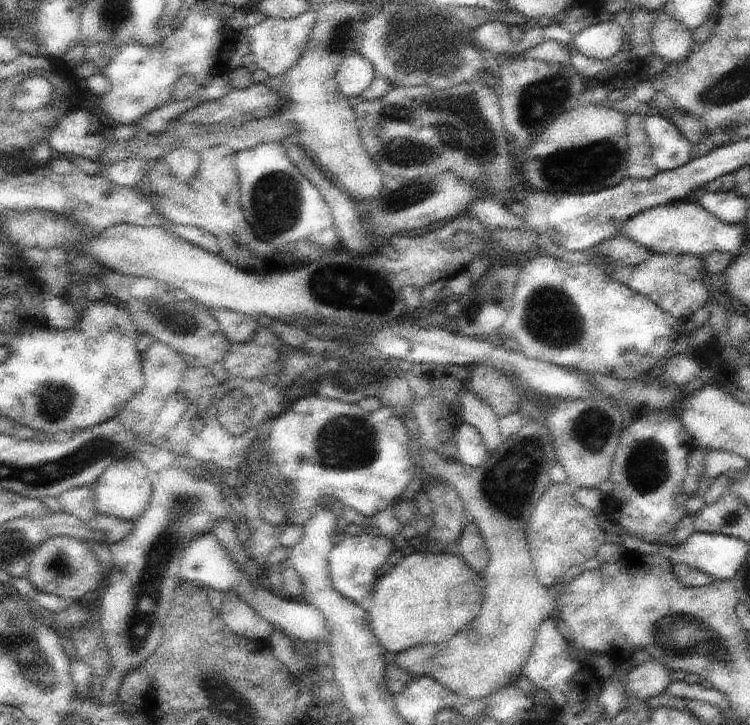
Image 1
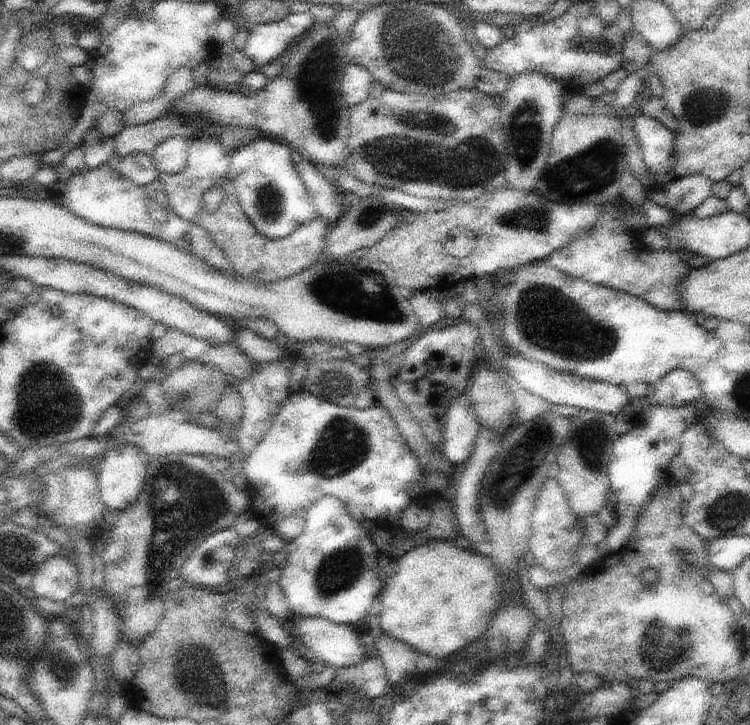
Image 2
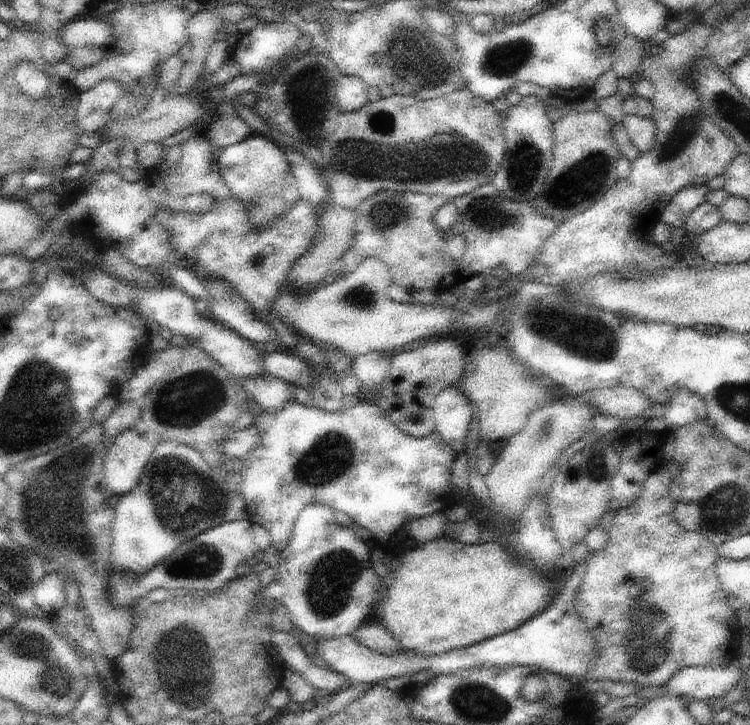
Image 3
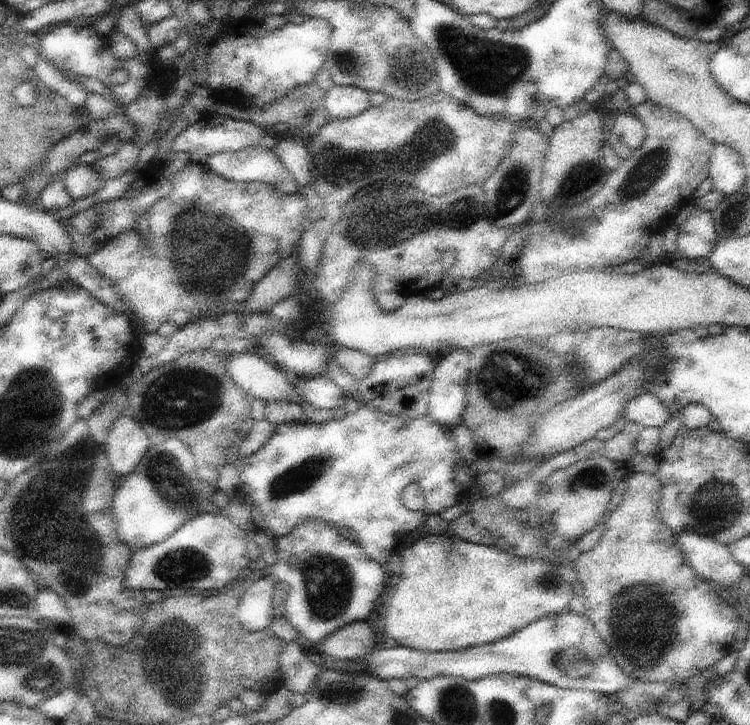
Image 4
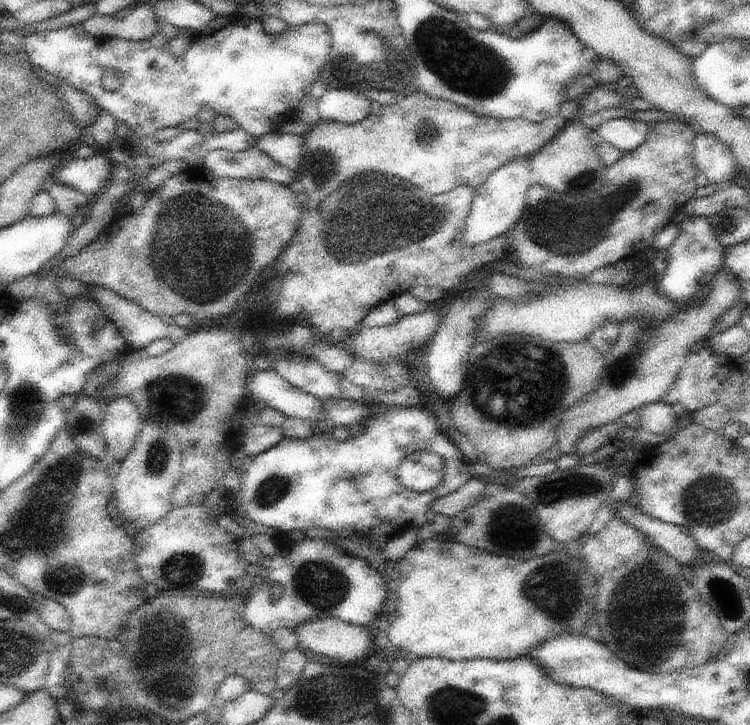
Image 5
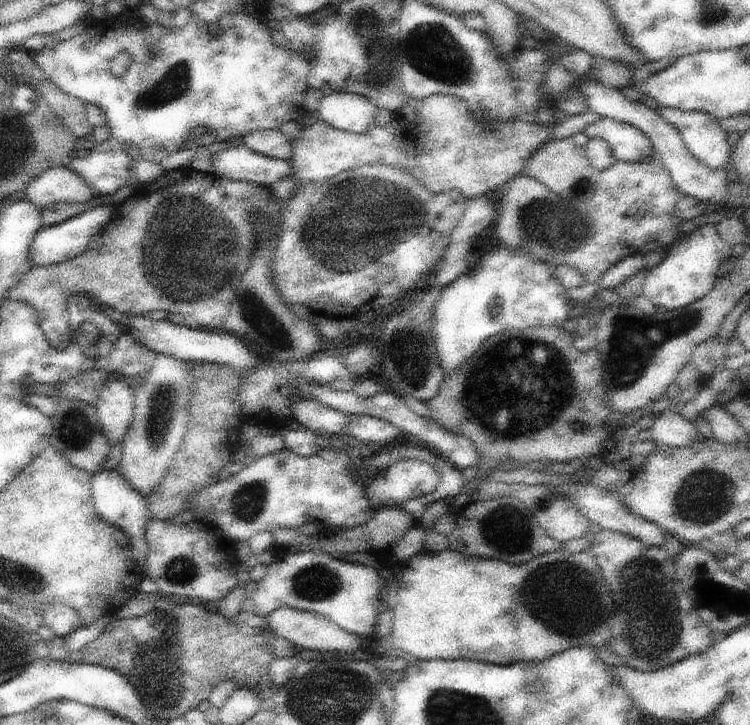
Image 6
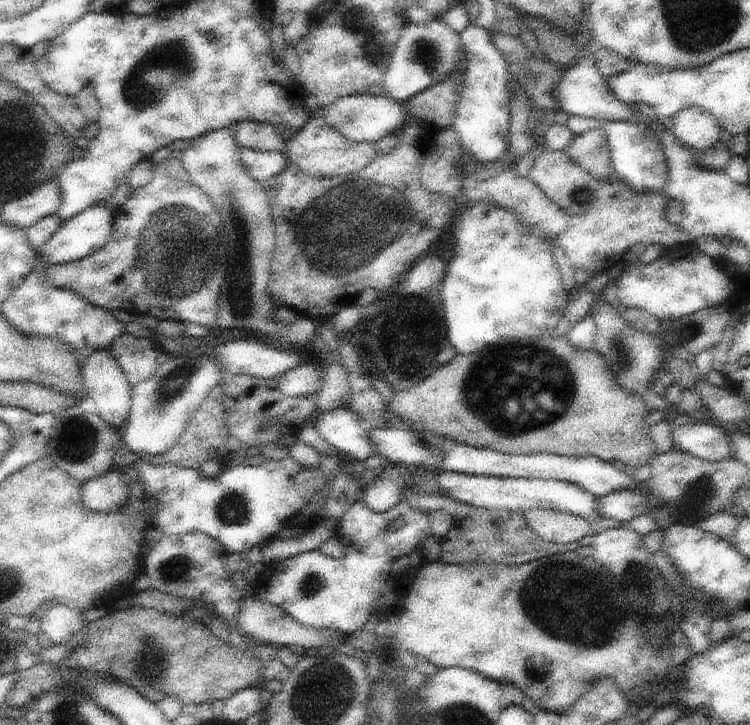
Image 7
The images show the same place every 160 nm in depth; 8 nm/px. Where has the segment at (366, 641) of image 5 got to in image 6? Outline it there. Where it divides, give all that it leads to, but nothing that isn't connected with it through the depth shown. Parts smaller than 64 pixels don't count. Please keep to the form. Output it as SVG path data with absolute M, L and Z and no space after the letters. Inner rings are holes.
M281 607L279 610L266 616L270 630L276 636L282 636L297 649L318 650L321 652L335 651L340 655L356 652L362 646L362 637L358 634L347 632L330 621L330 618L323 617L317 613L303 612L289 607Z

